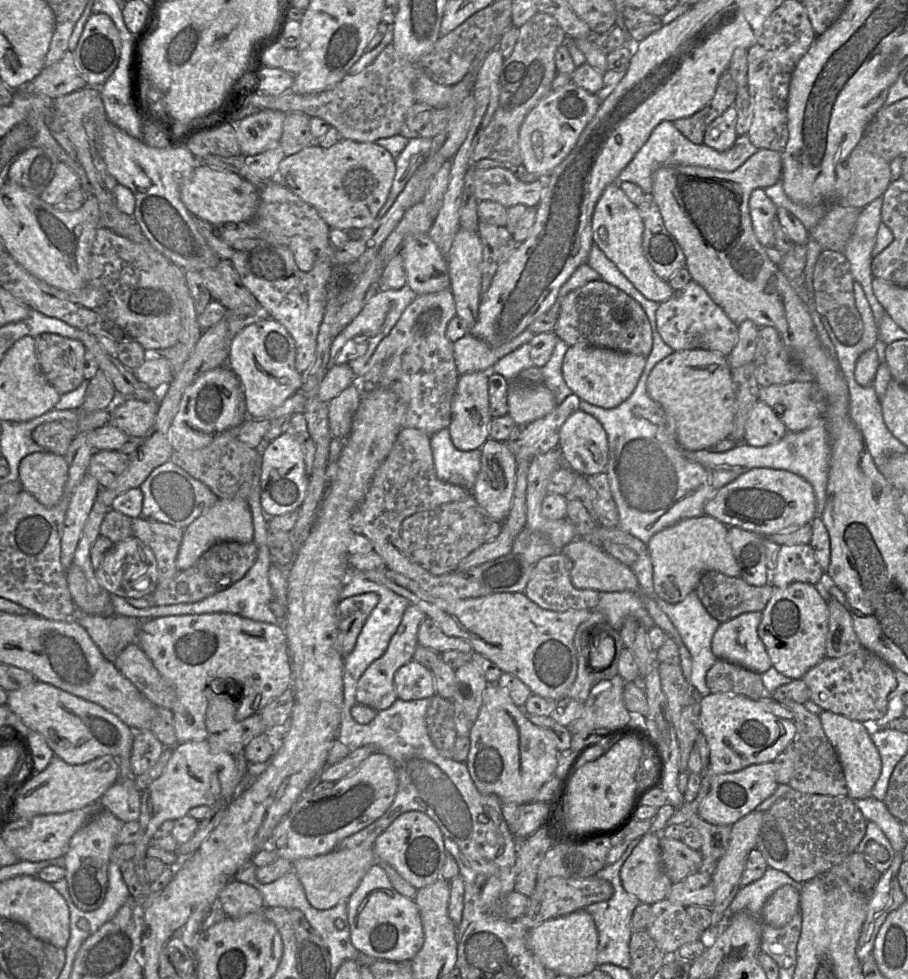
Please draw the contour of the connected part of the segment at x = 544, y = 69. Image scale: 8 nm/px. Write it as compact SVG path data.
M537 12L521 27L515 47L511 55L504 59L500 72L500 95L498 106L488 124L479 138L479 141L472 153L472 162L476 163L481 159L492 159L501 162L508 162L514 166L522 166L522 156L519 147L519 130L526 115L536 104L547 95L551 88L552 81L557 74L555 53L561 44L565 44L566 35L558 21L551 15Z

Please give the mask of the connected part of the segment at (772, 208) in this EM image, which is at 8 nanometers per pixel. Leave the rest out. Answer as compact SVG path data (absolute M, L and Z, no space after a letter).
M762 188L752 191L748 205L752 227L758 241L765 248L772 248L774 238L773 221L777 217L778 207Z

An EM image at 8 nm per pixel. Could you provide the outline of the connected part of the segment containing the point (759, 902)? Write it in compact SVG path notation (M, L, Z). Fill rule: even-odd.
M768 867L760 879L740 887L730 904L726 921L741 911L759 918L765 902L778 888L783 885L791 885L800 892L802 884L793 880L785 872Z

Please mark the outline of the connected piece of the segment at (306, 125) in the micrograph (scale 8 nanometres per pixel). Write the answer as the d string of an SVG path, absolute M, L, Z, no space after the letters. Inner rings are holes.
M302 112L286 113L280 145L286 156L295 154L314 142L310 117Z

